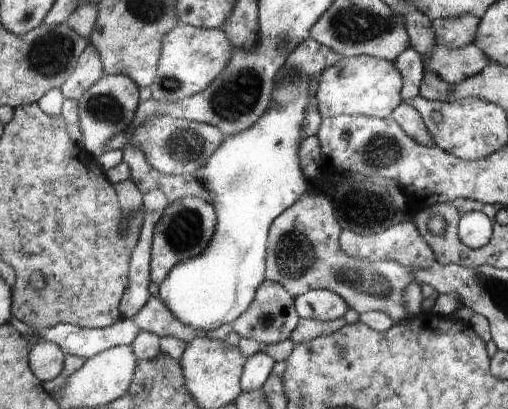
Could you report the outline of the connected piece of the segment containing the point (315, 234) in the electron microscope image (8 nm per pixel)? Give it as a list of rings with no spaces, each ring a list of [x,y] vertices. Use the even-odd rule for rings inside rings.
[[[320,192],[316,194],[306,193],[300,201],[284,210],[273,222],[269,232],[265,280],[281,284],[292,298],[314,289],[328,289],[334,294],[338,294],[342,300],[346,301],[349,308],[355,310],[359,315],[370,311],[380,311],[388,314],[394,324],[408,321],[413,314],[410,314],[406,309],[404,294],[406,288],[414,282],[413,270],[396,261],[370,262],[370,260],[352,258],[346,254],[338,242],[341,228],[334,215],[333,202],[328,202],[324,196],[320,196]]]

